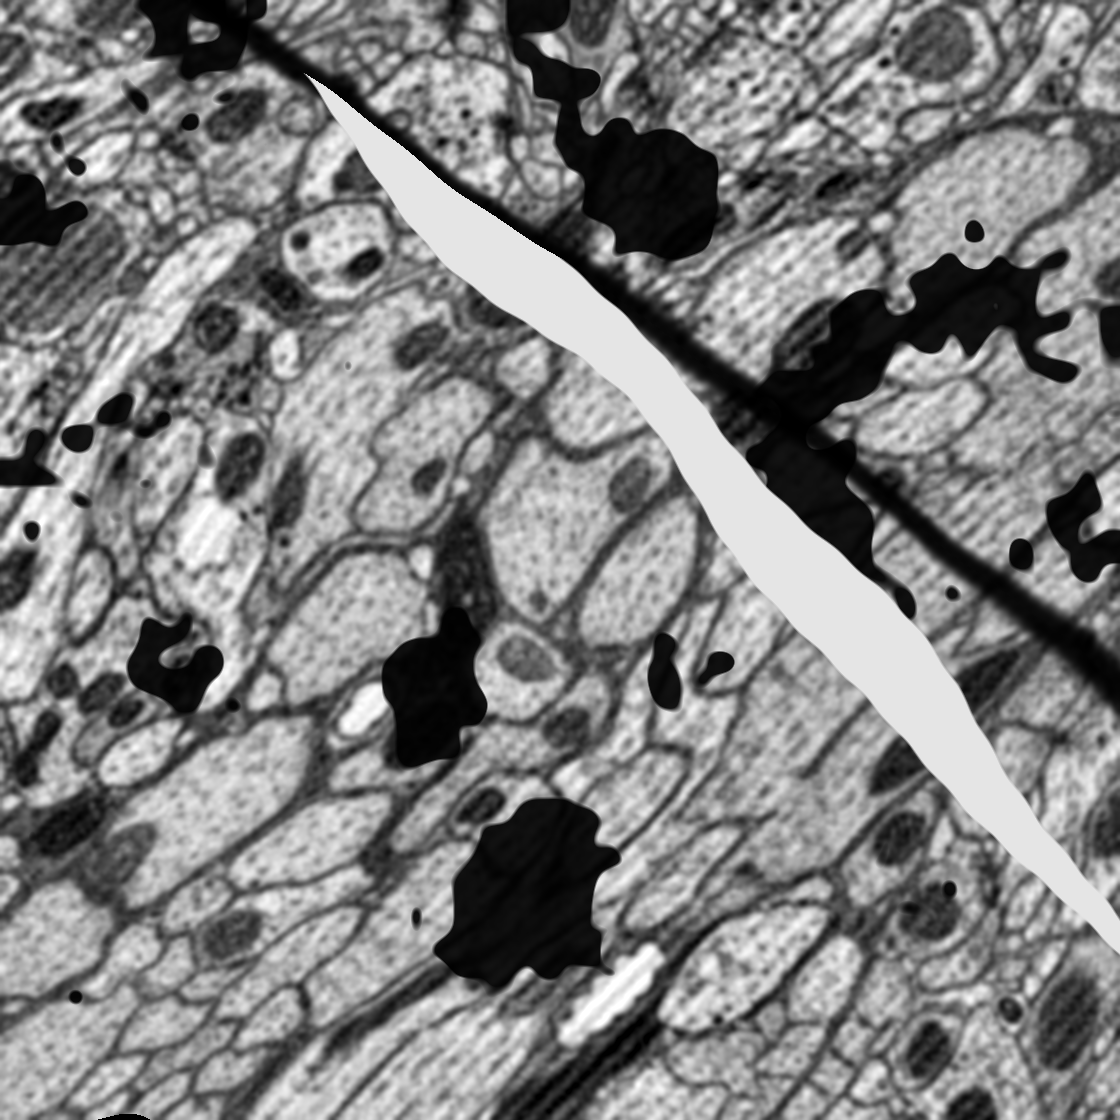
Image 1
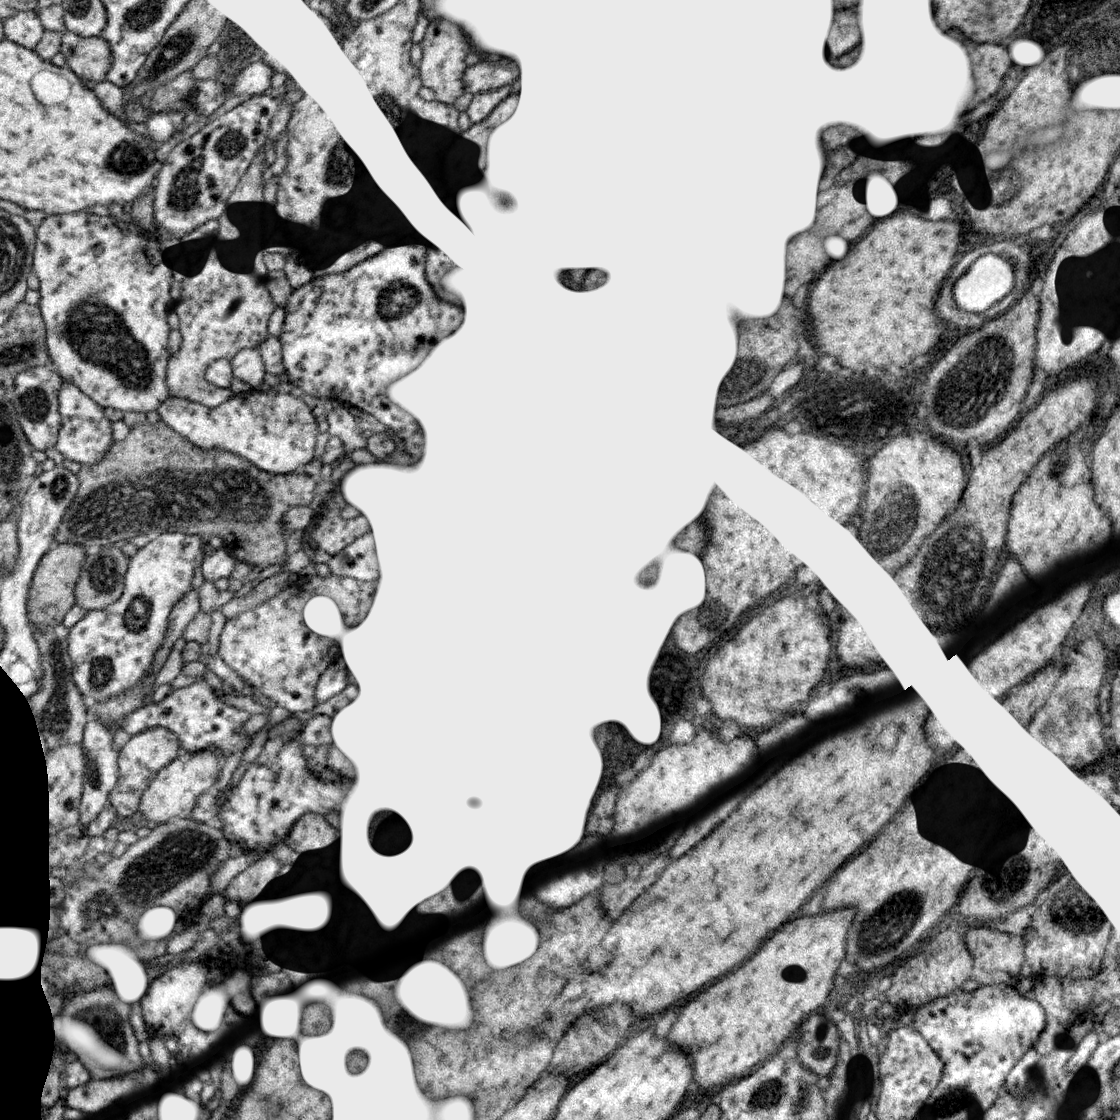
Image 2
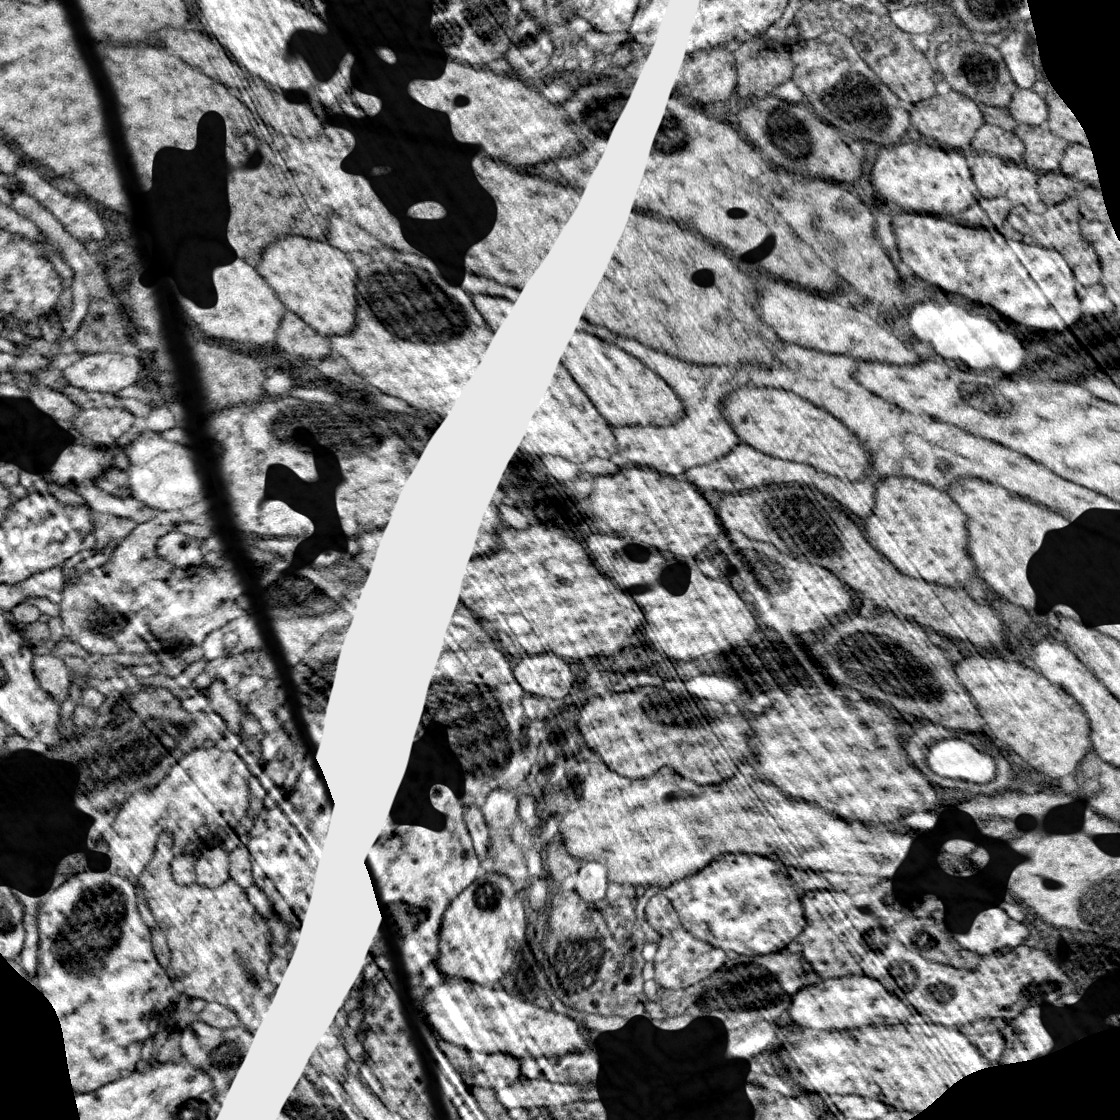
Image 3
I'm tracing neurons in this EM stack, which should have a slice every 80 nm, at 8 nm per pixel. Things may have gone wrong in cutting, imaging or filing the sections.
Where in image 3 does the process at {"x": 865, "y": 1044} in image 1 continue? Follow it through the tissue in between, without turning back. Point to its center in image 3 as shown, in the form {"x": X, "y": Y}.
{"x": 997, "y": 141}

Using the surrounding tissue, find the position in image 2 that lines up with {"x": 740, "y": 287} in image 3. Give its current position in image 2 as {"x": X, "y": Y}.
{"x": 898, "y": 782}

